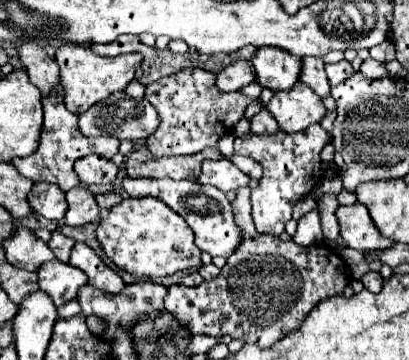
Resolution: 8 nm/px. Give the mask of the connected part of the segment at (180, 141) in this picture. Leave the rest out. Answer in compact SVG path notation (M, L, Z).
M183 68L175 74L163 76L145 88L145 100L149 100L159 116L161 126L147 138L147 148L153 156L181 156L195 154L207 146L215 146L219 136L233 130L235 122L243 116L243 110L251 98L245 94L227 94L217 90L215 74L203 68Z

